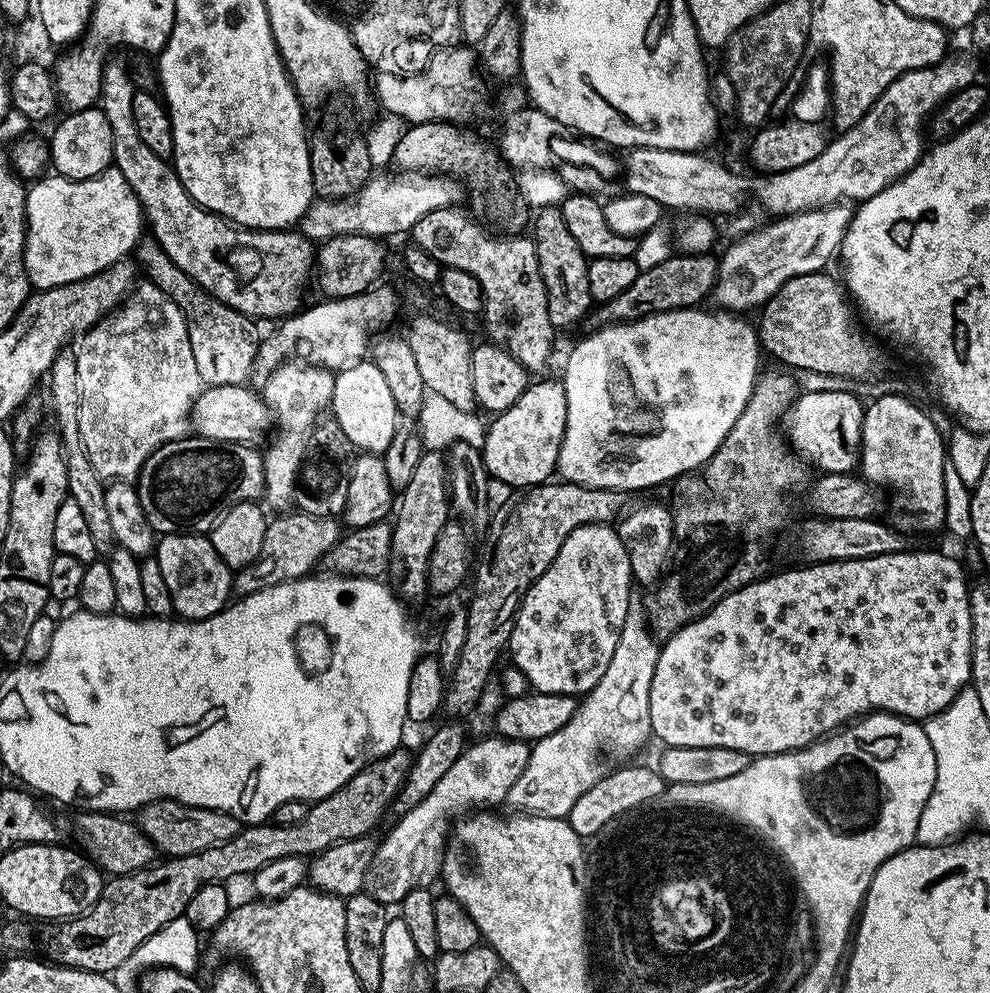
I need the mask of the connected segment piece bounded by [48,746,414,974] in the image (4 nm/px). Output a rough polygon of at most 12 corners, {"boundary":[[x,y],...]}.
{"boundary":[[413,753],[375,757],[293,824],[111,877],[48,936],[55,963],[115,973],[207,884],[367,836]]}

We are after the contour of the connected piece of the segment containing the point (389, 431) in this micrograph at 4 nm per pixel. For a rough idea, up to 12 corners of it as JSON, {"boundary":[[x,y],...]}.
{"boundary":[[382,371],[335,373],[330,411],[353,446],[382,454],[398,427]]}

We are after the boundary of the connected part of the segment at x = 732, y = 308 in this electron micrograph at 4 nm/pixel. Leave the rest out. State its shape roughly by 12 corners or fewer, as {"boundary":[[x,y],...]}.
{"boundary":[[848,202],[773,219],[719,257],[715,307],[748,314],[825,271]]}

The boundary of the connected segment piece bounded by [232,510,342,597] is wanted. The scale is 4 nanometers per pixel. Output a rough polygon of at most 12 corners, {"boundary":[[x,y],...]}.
{"boundary":[[335,516],[269,519],[237,597],[300,580],[340,540]]}

